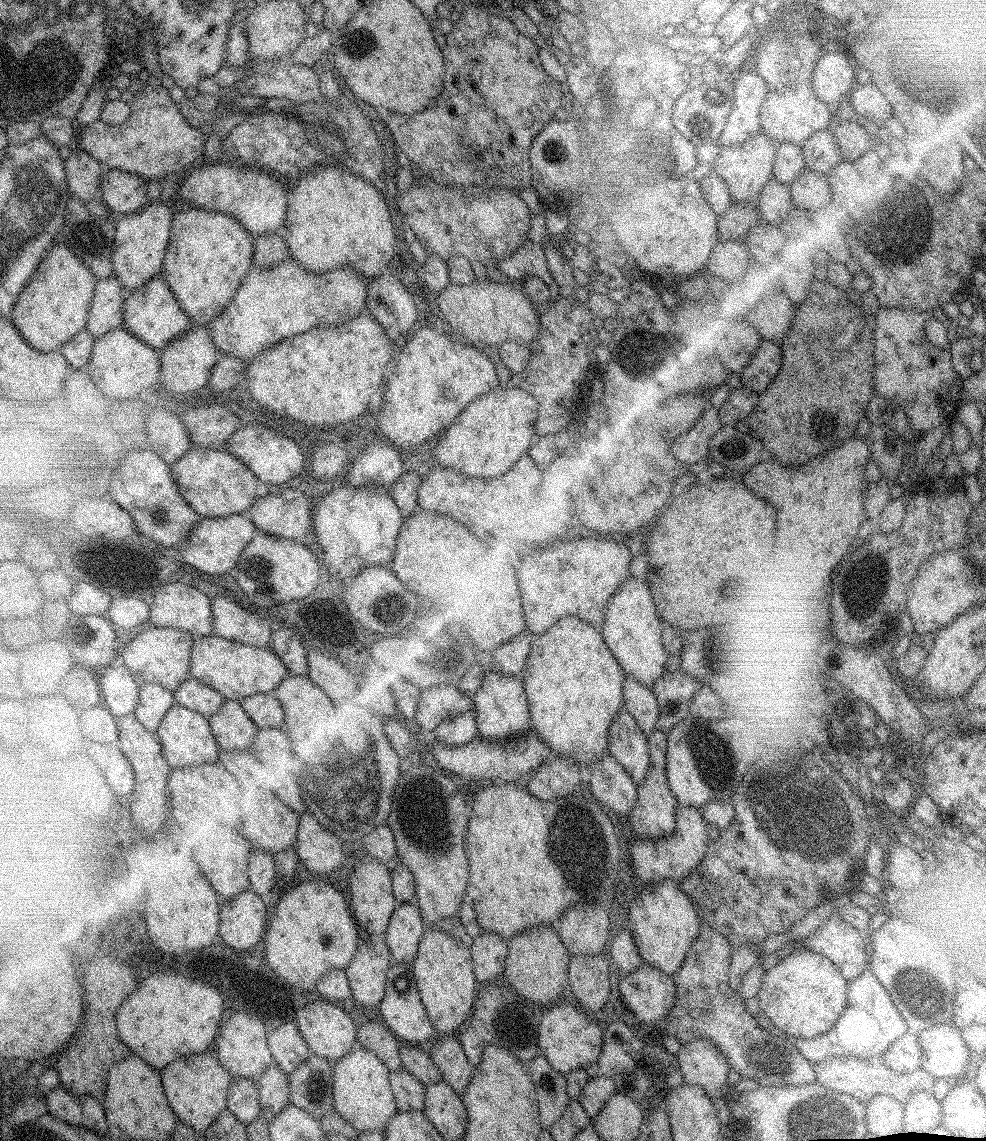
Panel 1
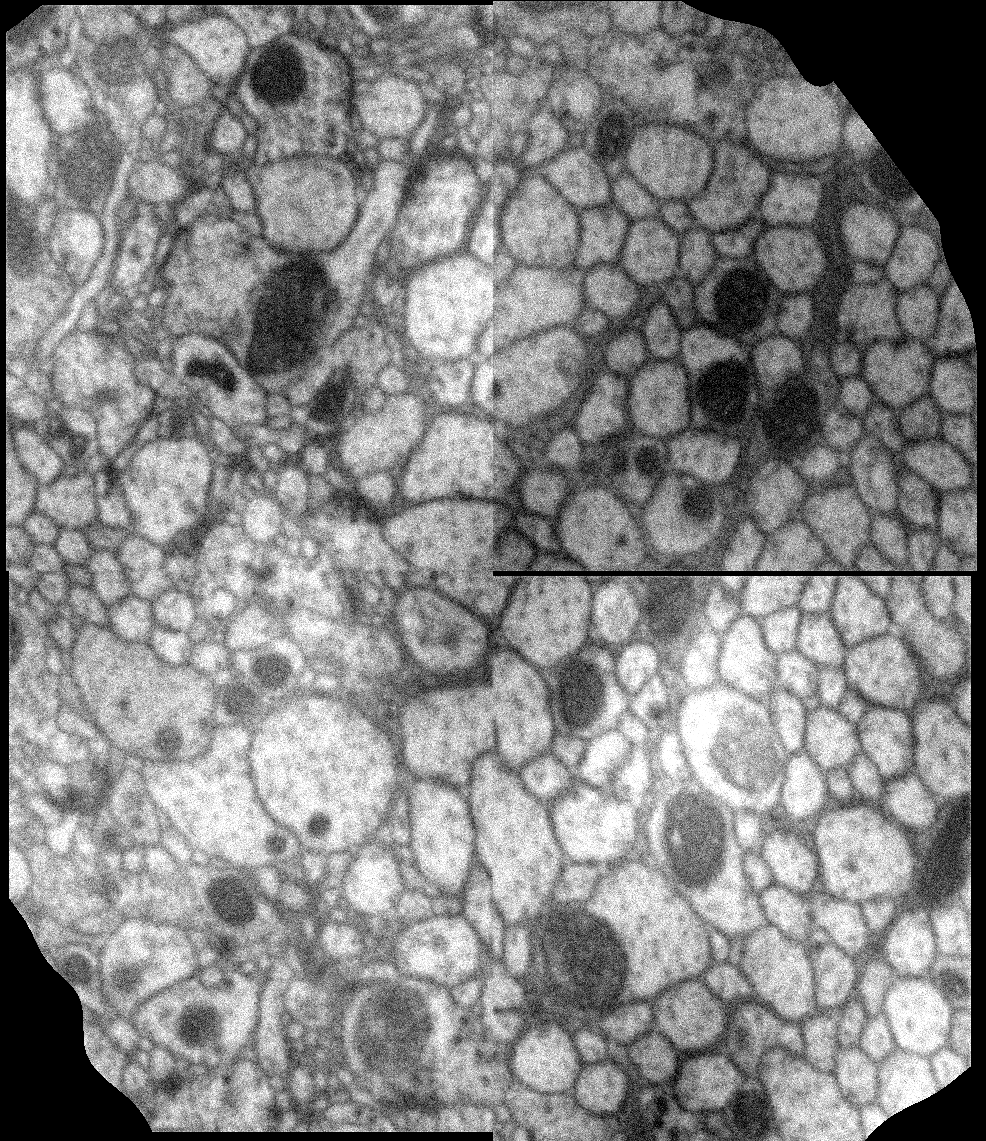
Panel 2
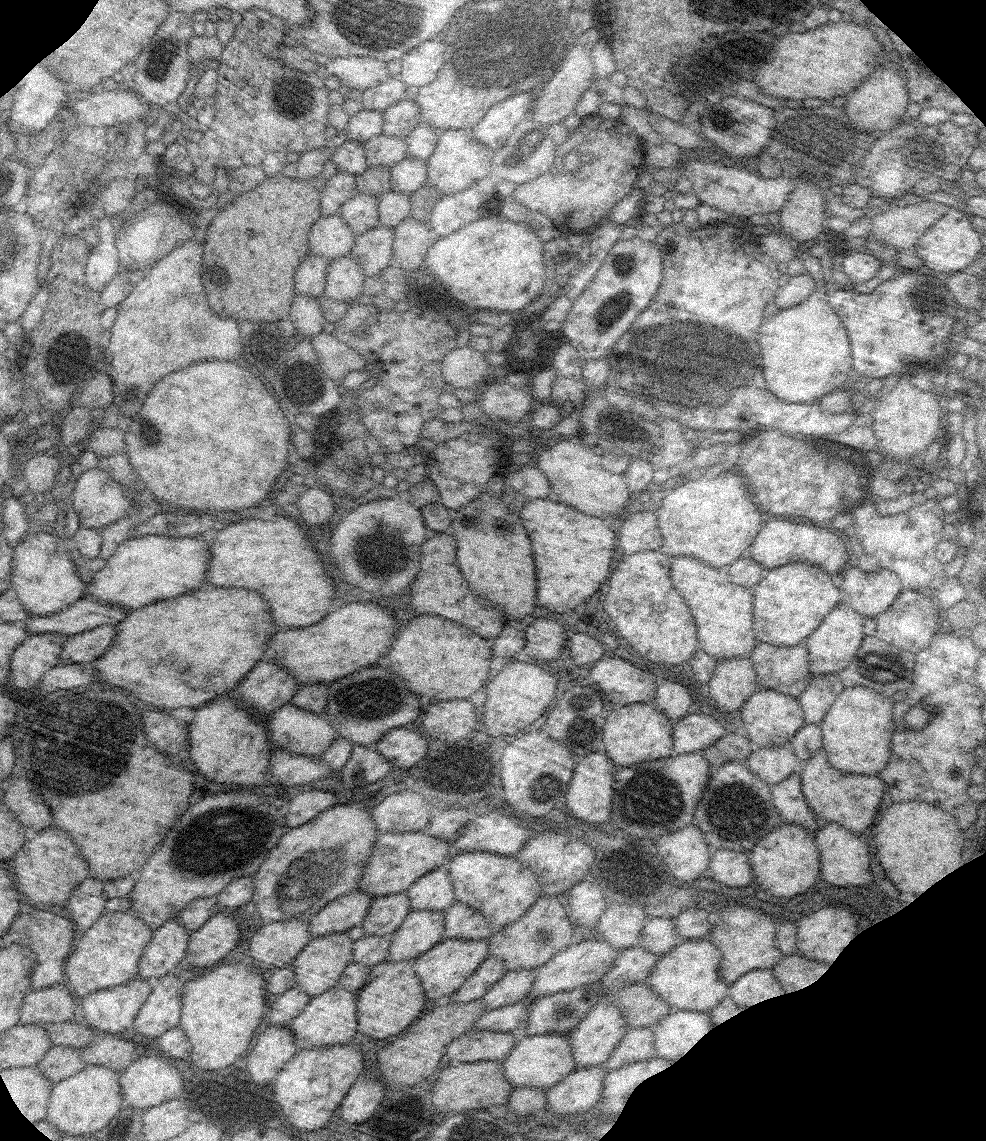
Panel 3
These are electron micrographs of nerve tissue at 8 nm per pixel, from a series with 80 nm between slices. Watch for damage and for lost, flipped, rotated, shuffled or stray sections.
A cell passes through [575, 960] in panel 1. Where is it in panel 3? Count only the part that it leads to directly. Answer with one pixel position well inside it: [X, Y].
[0, 837]

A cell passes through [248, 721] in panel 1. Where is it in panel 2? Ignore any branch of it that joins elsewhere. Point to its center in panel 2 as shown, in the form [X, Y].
[818, 640]

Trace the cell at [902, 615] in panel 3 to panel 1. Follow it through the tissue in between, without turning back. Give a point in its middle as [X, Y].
[83, 176]

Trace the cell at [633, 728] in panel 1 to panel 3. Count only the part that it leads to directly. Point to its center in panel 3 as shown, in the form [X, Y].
[87, 647]

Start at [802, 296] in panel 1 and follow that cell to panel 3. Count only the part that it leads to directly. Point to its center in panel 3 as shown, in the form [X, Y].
[341, 185]

